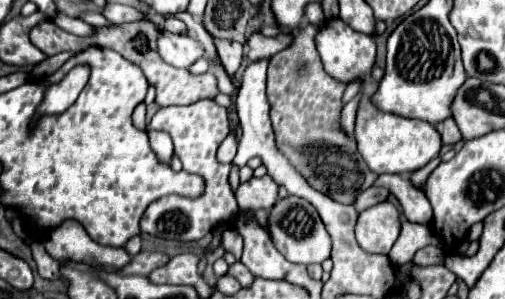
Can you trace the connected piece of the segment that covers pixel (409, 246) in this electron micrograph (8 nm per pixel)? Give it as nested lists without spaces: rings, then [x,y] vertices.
[[[402,217],[402,229],[400,229],[400,237],[396,239],[394,247],[390,249],[388,257],[392,263],[406,263],[400,266],[399,270],[408,279],[412,278],[410,269],[415,262],[412,260],[414,253],[426,245],[440,245],[440,237],[436,237],[436,233],[420,223],[410,223],[408,219]]]

